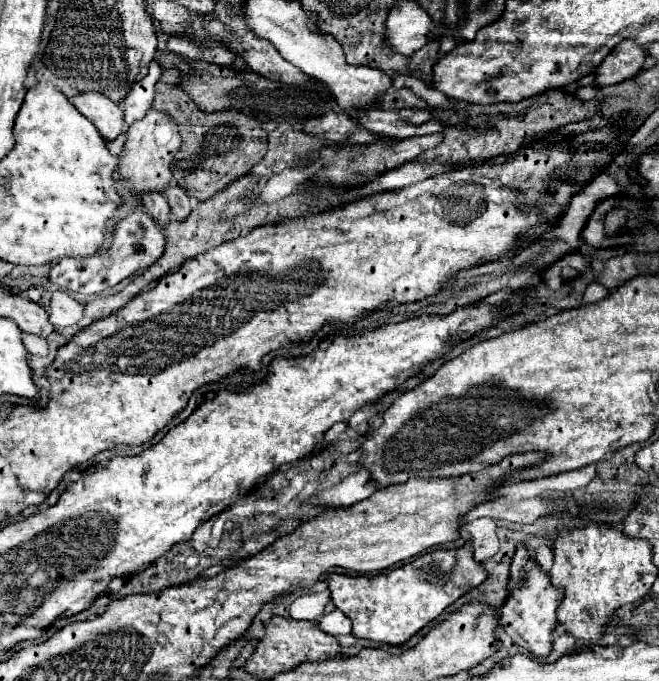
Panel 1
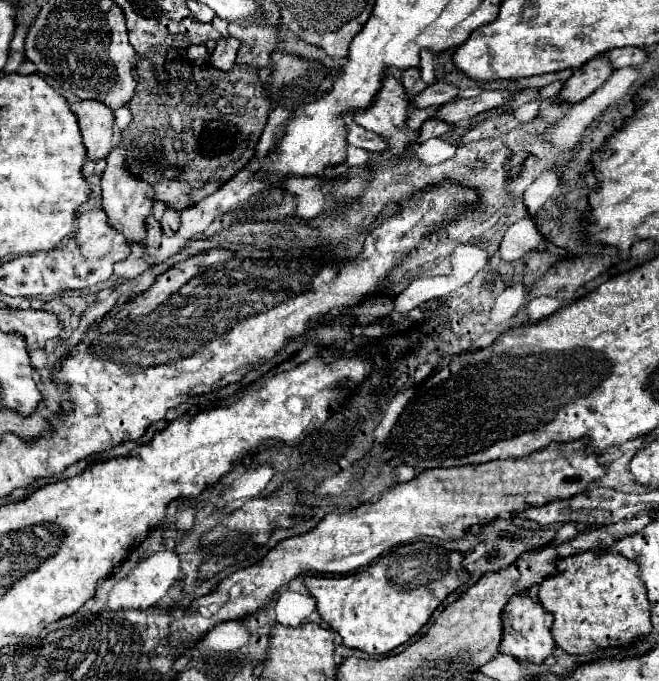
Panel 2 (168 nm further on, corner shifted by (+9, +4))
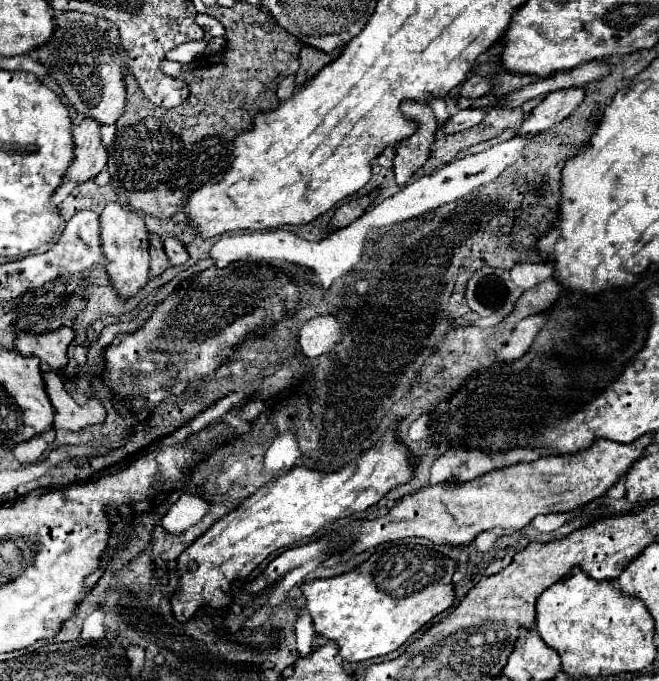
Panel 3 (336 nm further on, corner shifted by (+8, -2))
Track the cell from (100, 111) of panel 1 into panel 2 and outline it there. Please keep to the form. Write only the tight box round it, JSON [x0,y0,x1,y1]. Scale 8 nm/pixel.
[70,100,114,158]

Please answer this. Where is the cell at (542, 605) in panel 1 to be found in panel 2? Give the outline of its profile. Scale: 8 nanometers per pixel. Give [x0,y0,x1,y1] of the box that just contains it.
[500,590,554,664]

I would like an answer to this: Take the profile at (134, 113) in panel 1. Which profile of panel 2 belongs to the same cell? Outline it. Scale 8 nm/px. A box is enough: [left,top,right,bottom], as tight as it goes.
[114,106,132,130]

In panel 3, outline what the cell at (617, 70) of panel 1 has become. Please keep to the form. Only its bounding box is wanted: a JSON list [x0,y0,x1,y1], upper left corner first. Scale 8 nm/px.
[515,88,585,136]

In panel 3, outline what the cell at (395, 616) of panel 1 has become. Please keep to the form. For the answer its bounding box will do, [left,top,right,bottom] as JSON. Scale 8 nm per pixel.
[301,544,457,662]

